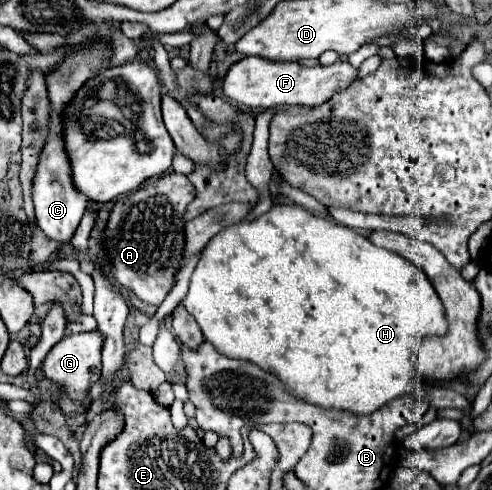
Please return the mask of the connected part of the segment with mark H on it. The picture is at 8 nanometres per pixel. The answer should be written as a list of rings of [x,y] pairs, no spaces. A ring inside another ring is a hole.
[[[277,204],[267,214],[259,216],[251,222],[241,220],[237,224],[231,224],[221,234],[211,238],[211,242],[207,242],[207,246],[201,250],[199,262],[197,262],[191,282],[189,282],[189,292],[183,298],[183,306],[201,326],[205,340],[209,340],[221,354],[227,354],[229,358],[251,360],[257,366],[263,366],[263,370],[271,370],[273,374],[283,378],[283,382],[289,384],[289,390],[295,396],[299,396],[307,402],[315,402],[317,406],[323,406],[323,408],[331,406],[331,408],[351,410],[351,412],[359,412],[359,414],[375,412],[377,408],[385,406],[389,400],[393,400],[397,396],[417,392],[419,376],[415,376],[413,366],[411,366],[411,350],[419,344],[419,340],[423,336],[445,334],[445,330],[447,330],[443,304],[441,304],[437,292],[433,290],[429,278],[423,274],[423,270],[419,270],[411,262],[407,262],[403,256],[375,246],[369,238],[365,238],[357,230],[335,224],[329,218],[311,214],[303,206],[297,206],[297,204],[293,204],[293,206],[291,204]]]

